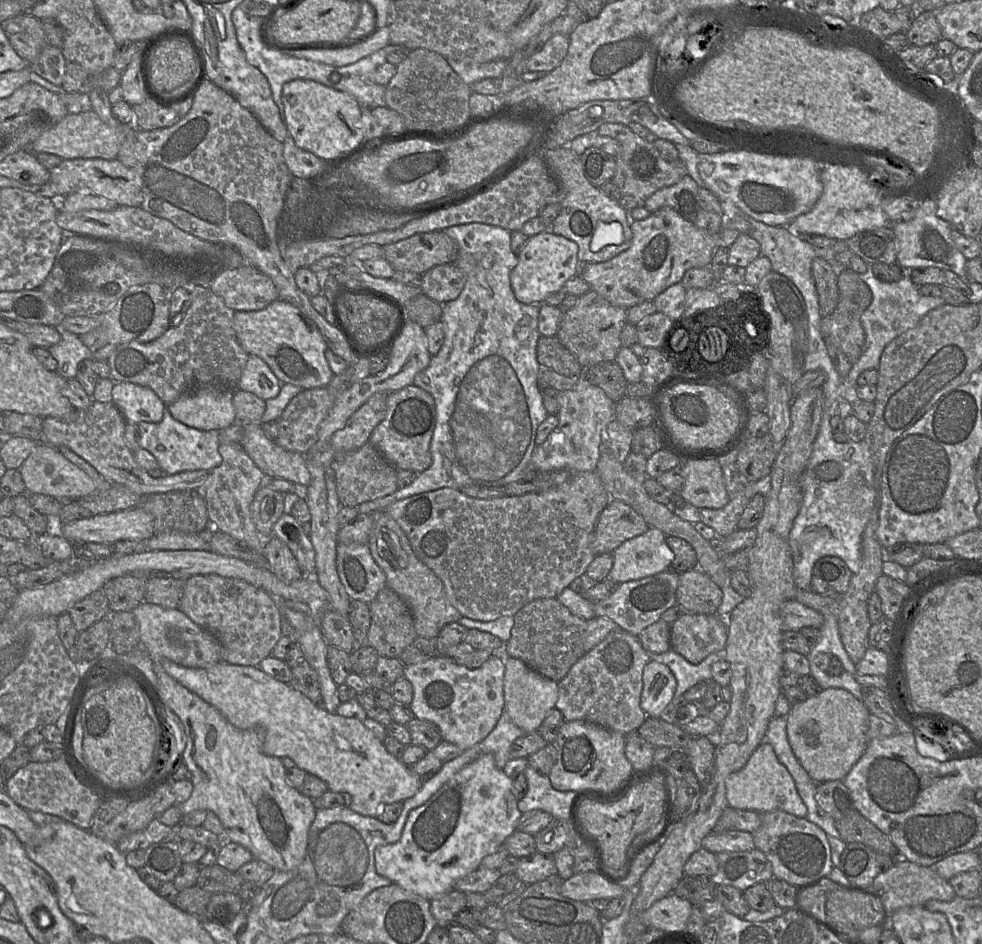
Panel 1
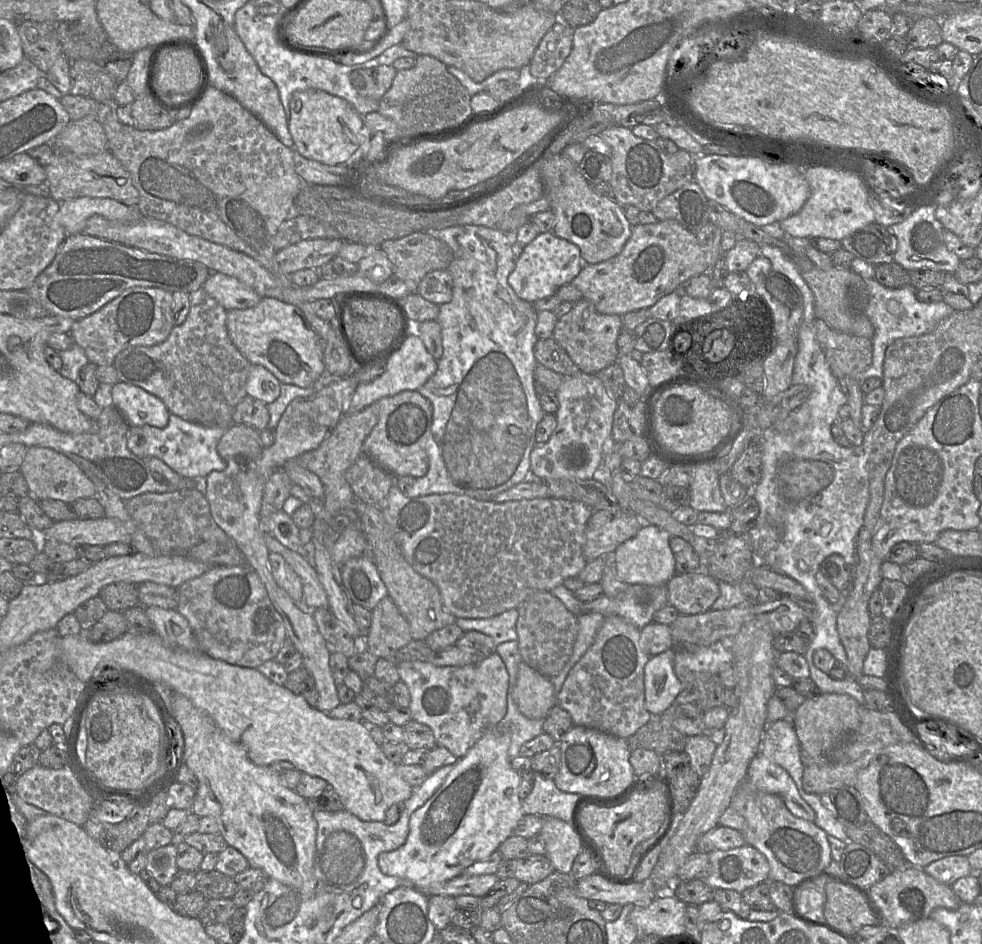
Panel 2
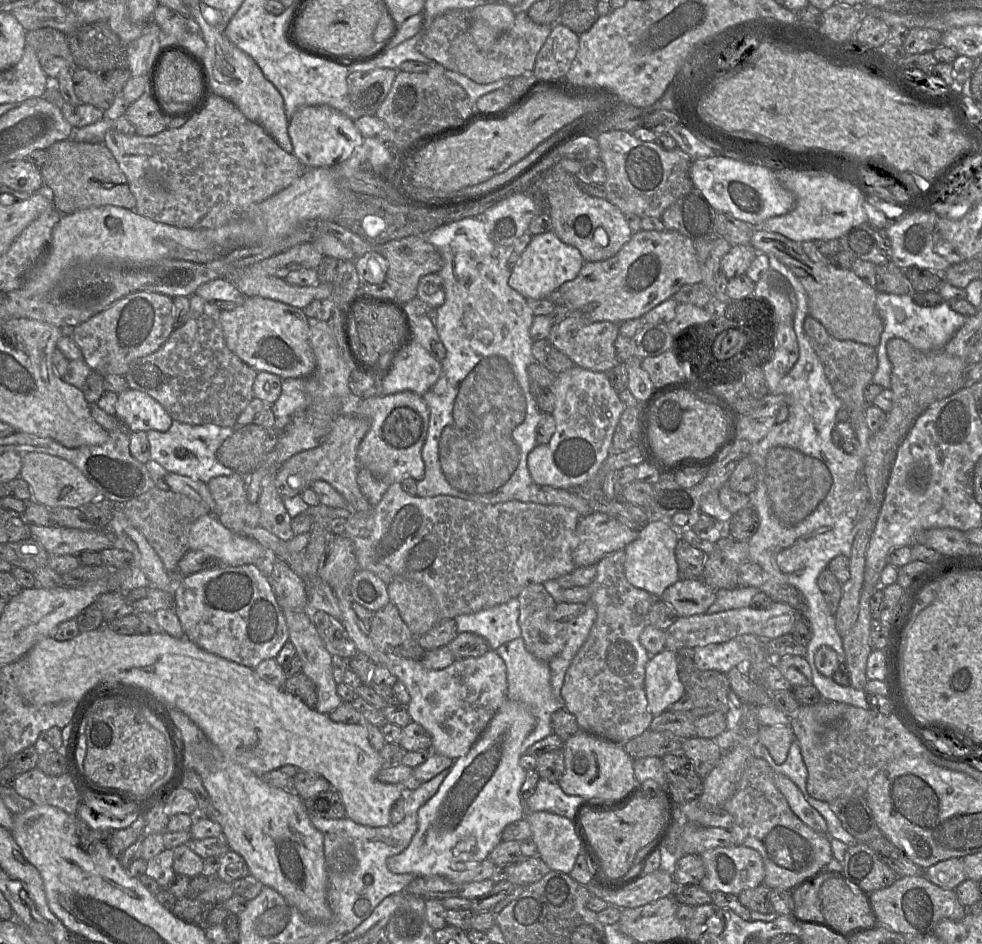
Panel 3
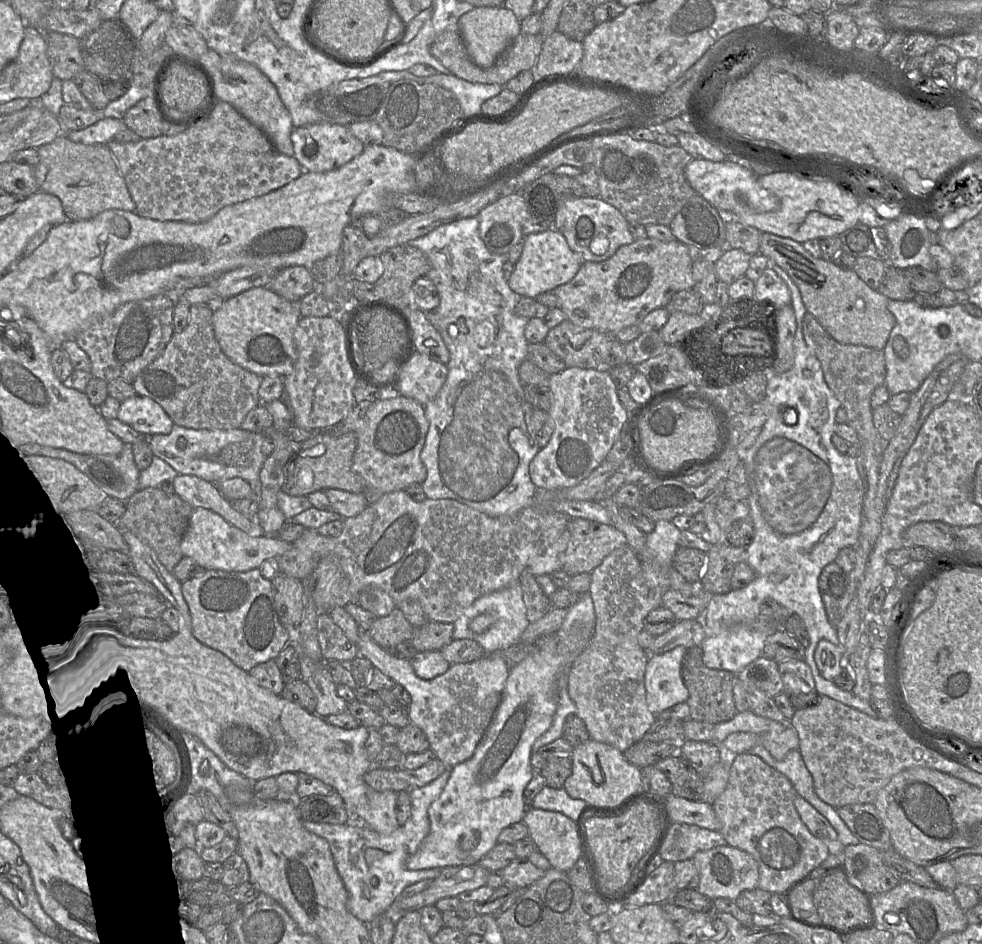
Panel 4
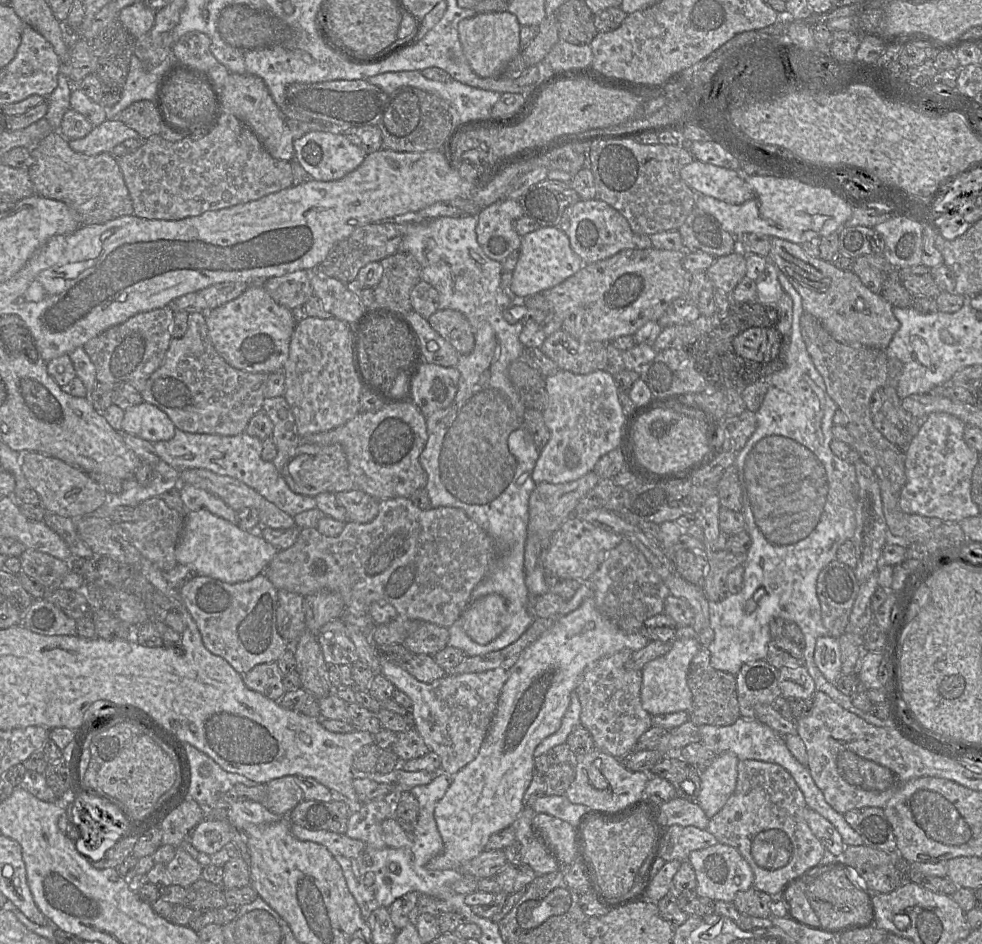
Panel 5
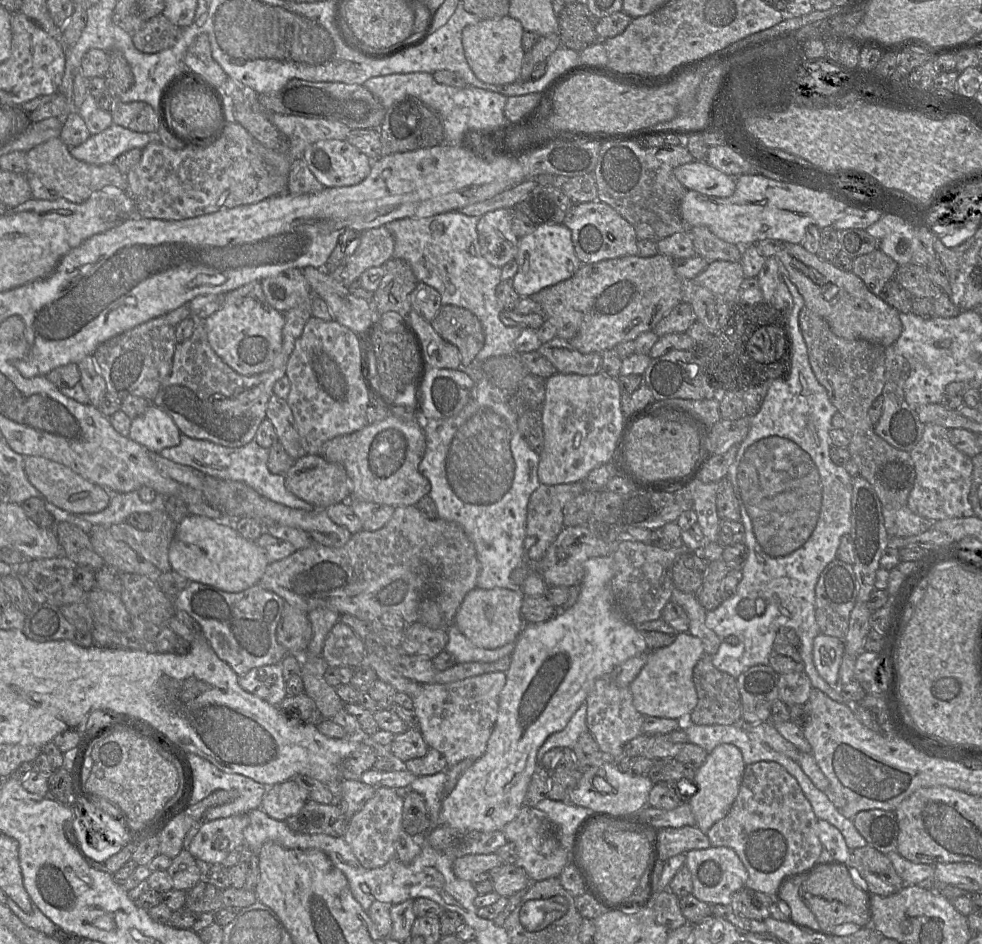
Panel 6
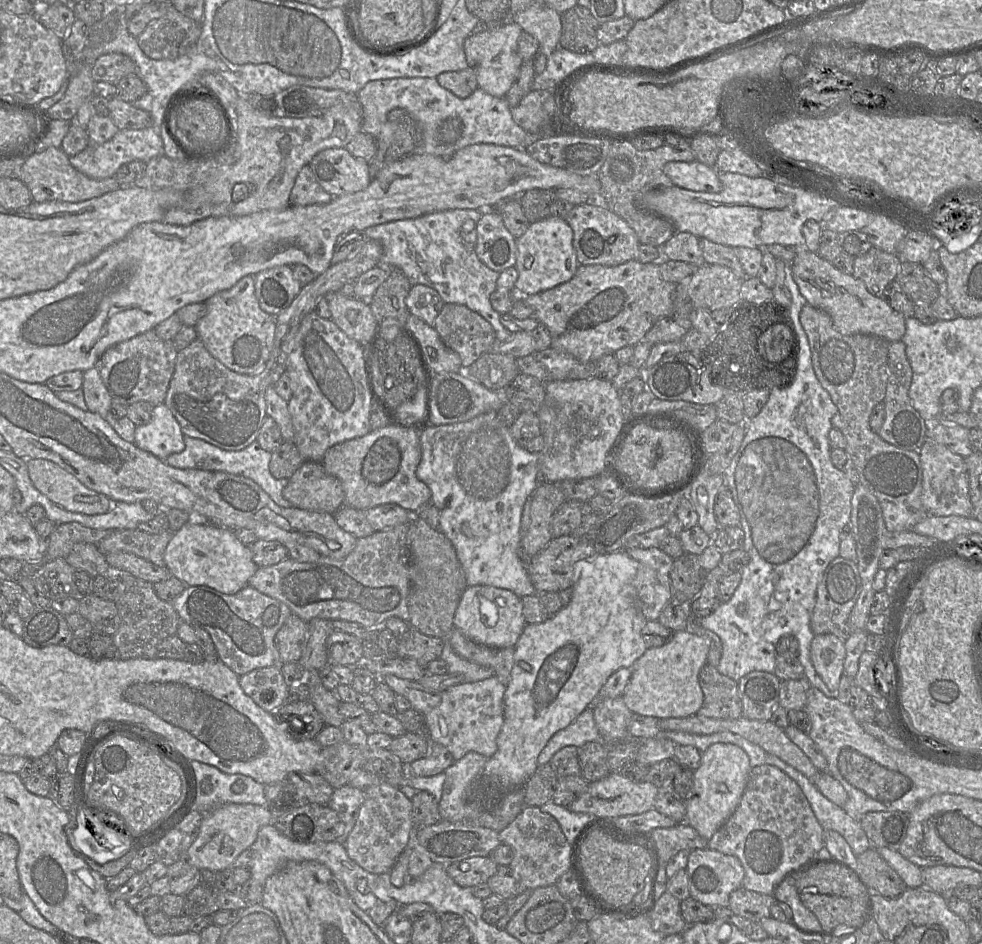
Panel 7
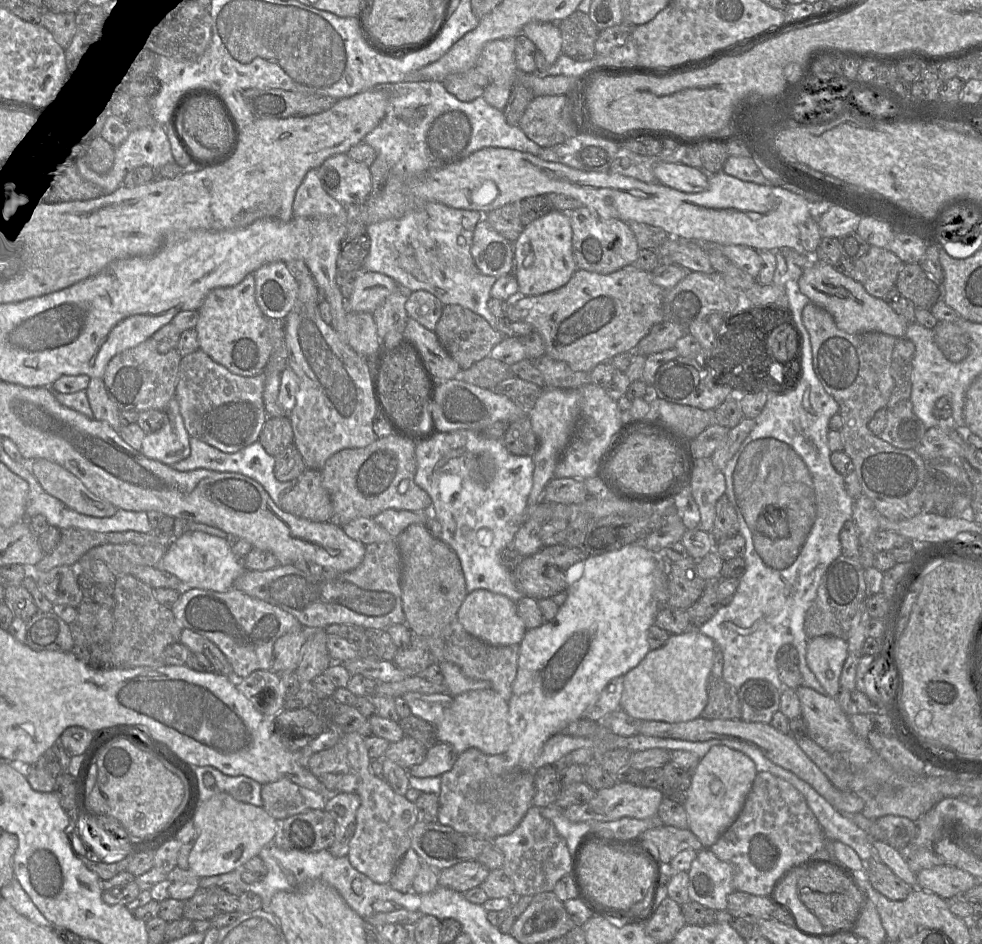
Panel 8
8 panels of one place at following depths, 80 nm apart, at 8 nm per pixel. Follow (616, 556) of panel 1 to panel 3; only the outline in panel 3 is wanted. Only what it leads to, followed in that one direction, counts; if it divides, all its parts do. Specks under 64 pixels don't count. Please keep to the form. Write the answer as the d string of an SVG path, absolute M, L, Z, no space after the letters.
M650 519L650 521L638 531L636 539L625 548L625 577L627 581L647 593L651 594L655 601L661 600L667 587L679 580L674 549L679 540L679 531L671 524L670 519Z

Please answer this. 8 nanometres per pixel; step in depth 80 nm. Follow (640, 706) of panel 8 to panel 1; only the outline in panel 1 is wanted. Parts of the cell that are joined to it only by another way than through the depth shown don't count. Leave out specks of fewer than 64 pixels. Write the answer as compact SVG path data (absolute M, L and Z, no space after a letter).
M651 660L643 669L640 706L647 717L659 717L670 705L676 690L675 676L668 666Z

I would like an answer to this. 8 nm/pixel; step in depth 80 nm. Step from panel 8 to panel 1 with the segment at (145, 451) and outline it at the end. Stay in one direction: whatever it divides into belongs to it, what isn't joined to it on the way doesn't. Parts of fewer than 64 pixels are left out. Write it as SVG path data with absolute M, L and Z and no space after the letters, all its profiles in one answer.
M116 382L112 389L112 402L126 422L158 423L163 418L164 402L150 389L131 382Z

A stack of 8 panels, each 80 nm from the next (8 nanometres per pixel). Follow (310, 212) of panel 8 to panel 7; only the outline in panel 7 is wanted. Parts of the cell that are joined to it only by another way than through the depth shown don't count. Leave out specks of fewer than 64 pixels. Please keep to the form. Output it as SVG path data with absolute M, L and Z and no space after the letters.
M310 164L303 166L291 191L290 204L294 206L327 204L333 198L317 182Z

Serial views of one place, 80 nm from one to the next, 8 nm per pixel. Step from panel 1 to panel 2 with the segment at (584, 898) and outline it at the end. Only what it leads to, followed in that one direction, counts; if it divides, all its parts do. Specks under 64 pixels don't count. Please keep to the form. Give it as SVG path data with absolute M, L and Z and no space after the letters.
M595 873L576 882L577 895L587 900L599 900L607 904L648 905L657 896L650 878L629 885L615 885Z

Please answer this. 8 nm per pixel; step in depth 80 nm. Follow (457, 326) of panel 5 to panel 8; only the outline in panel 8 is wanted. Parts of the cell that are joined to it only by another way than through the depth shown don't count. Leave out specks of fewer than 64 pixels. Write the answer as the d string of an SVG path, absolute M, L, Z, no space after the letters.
M457 304L444 305L434 331L446 351L457 361L462 370L487 357L493 347L504 339L481 315Z

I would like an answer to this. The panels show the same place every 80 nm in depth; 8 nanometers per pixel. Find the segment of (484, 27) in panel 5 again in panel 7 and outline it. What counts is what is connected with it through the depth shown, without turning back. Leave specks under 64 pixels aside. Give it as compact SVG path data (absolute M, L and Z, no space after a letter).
M503 21L487 27L476 27L465 39L464 51L469 67L476 73L478 87L494 97L504 98L523 64L518 51L518 39L523 29L514 21Z

